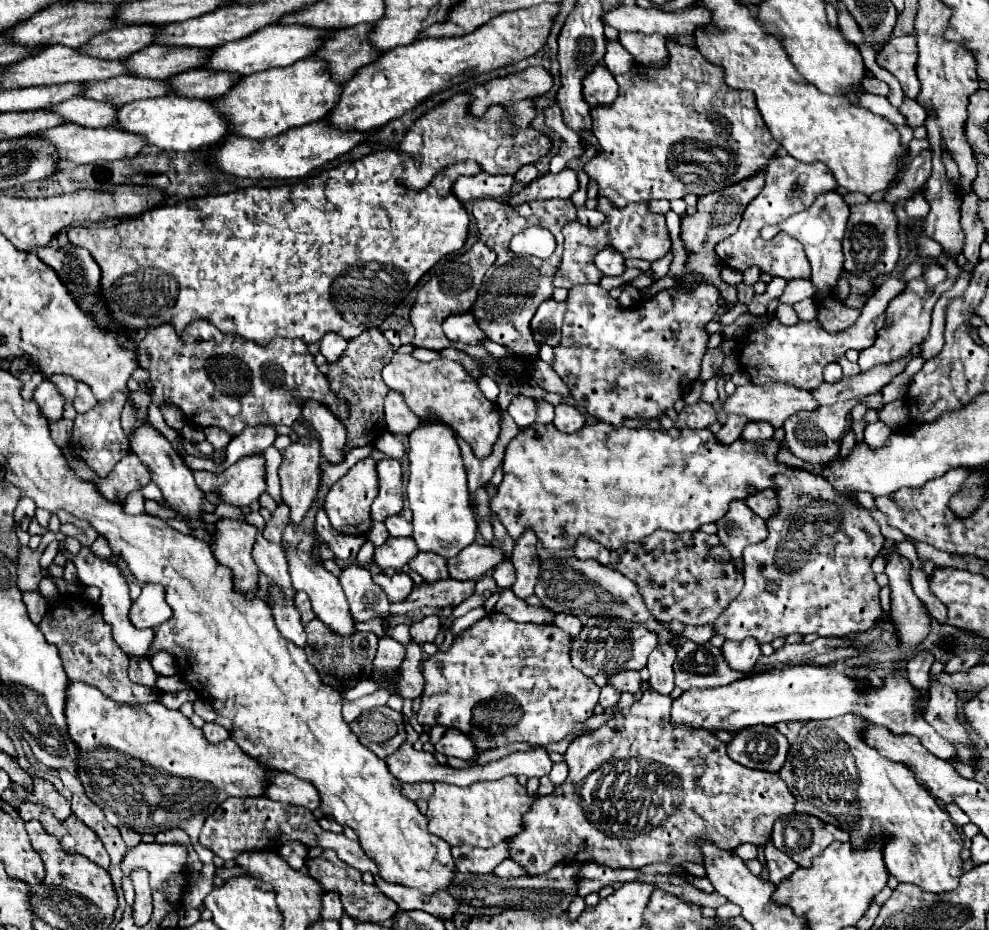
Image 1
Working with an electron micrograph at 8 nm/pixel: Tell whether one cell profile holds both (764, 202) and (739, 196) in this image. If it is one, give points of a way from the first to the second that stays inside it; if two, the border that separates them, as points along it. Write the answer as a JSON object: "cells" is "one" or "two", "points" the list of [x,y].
{"cells":"two","points":[[722,264],[715,251],[716,244],[738,231],[746,206],[764,189],[766,171]]}

